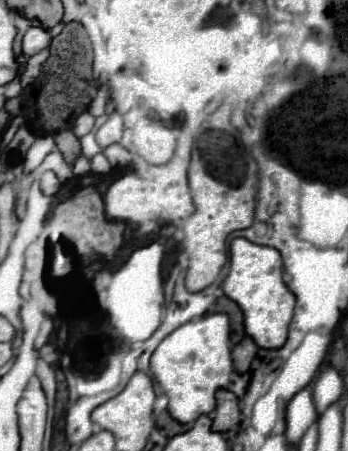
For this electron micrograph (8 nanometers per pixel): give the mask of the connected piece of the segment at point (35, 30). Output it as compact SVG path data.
M30 27L22 39L22 53L26 57L36 55L38 51L42 51L42 47L48 47L50 41L52 41L52 37L48 31L44 31L40 27Z

